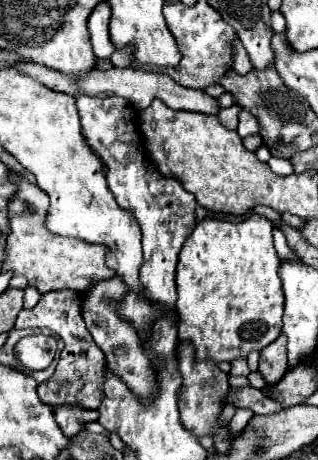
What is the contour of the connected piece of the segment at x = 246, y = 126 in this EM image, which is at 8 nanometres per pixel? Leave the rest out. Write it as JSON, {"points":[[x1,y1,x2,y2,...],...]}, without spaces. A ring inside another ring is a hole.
{"points":[[241,110,239,112,239,126,237,126,237,134,241,138,249,136,249,134,257,134,259,132,259,124,257,124,257,118,251,116,251,112,247,110]]}

